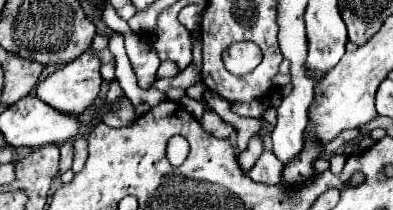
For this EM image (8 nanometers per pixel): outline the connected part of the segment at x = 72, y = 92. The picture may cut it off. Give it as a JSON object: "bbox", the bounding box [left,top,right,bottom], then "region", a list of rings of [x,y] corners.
{"bbox":[36,52,102,114],"region":[[[84,52],[80,54],[76,60],[68,62],[66,66],[58,68],[56,72],[52,72],[46,80],[38,82],[36,86],[36,96],[50,104],[56,106],[56,110],[62,110],[66,114],[82,114],[86,108],[90,108],[94,104],[94,100],[98,98],[102,86],[102,76],[100,76],[100,58],[94,56],[92,52]]]}

